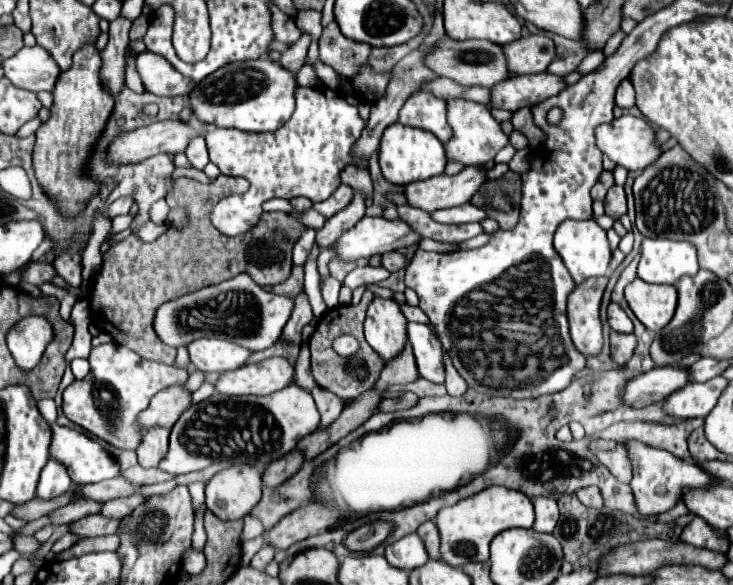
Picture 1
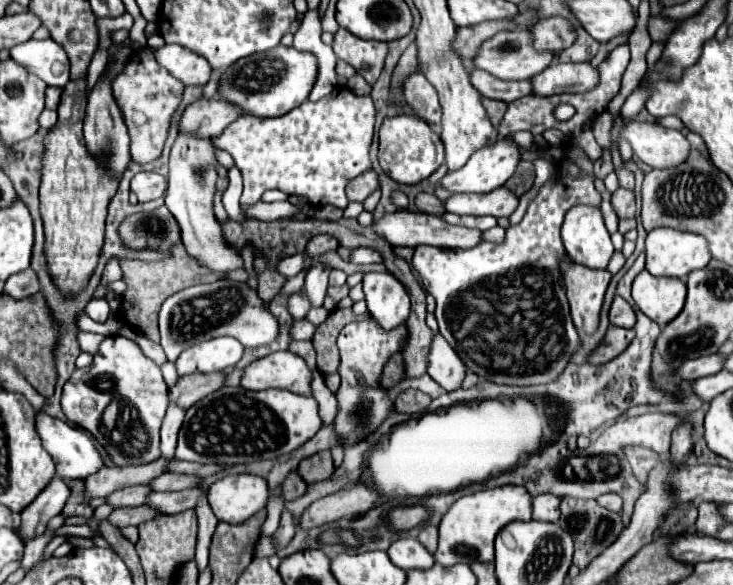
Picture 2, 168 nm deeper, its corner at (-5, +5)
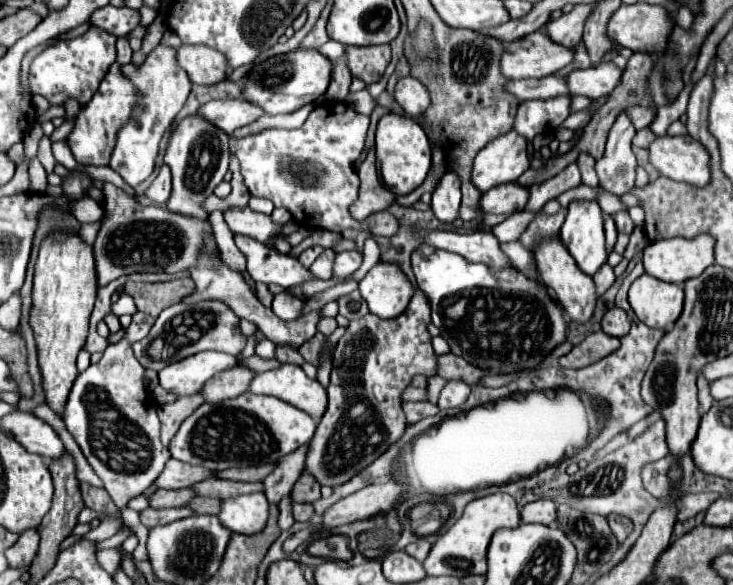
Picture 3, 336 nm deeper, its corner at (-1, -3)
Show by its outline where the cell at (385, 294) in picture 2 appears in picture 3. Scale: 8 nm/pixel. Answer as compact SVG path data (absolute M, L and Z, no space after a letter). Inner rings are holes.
M391 262L375 264L359 282L359 290L369 310L381 318L395 318L401 314L415 292L403 270Z

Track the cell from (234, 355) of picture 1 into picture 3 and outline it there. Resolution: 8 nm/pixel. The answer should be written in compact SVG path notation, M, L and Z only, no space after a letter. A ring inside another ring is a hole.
M199 352L181 362L173 362L159 372L163 390L175 396L193 396L203 390L203 384L217 372L237 364L237 358L225 352Z

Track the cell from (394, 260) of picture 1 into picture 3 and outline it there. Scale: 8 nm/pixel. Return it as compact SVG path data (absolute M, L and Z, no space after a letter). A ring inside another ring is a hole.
M355 250L337 254L335 264L333 264L333 276L335 278L347 278L347 276L351 276L361 266L361 260L363 260L361 254L355 252Z

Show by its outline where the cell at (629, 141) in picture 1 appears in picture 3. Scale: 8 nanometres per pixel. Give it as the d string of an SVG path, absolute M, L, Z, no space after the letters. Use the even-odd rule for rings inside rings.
M661 136L651 148L651 164L667 178L707 186L711 178L709 152L691 136Z

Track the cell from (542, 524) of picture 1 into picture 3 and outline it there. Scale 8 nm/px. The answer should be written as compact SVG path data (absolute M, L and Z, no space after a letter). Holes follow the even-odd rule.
M537 500L527 504L521 508L521 520L549 526L555 522L555 504L551 500Z

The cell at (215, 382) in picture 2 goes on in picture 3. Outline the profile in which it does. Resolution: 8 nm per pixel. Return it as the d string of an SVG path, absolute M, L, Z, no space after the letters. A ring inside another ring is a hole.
M237 362L237 366L223 370L215 378L211 378L201 390L201 394L205 396L205 402L213 402L213 404L229 398L237 398L239 394L249 390L249 382L253 380L253 376L255 376L253 370Z

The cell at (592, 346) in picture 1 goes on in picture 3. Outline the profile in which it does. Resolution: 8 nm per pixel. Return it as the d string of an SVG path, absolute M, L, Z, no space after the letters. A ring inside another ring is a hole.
M557 234L557 238L549 238L549 242L541 242L541 246L537 246L535 262L537 262L541 280L545 282L547 288L551 288L557 294L557 300L563 304L563 308L571 316L571 320L577 324L587 322L595 310L595 284L593 284L591 276L587 276L579 270L573 256L565 250L565 244L561 242L559 234Z

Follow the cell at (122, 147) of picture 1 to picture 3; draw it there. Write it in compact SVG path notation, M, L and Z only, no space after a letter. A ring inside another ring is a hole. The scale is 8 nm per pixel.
M231 98L231 100L207 102L205 106L199 108L199 114L209 122L213 122L217 128L225 130L227 134L233 134L233 130L255 122L265 112L259 106L253 106L251 102Z

